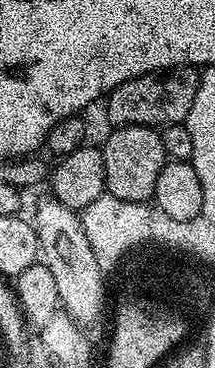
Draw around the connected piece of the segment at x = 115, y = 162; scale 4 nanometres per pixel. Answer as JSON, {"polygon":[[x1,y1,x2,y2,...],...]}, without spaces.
{"polygon":[[120,126,110,132,112,134,101,142,106,193,117,196,117,200,150,203,155,196,157,176,161,176,161,168,169,160,159,130,154,126]]}

